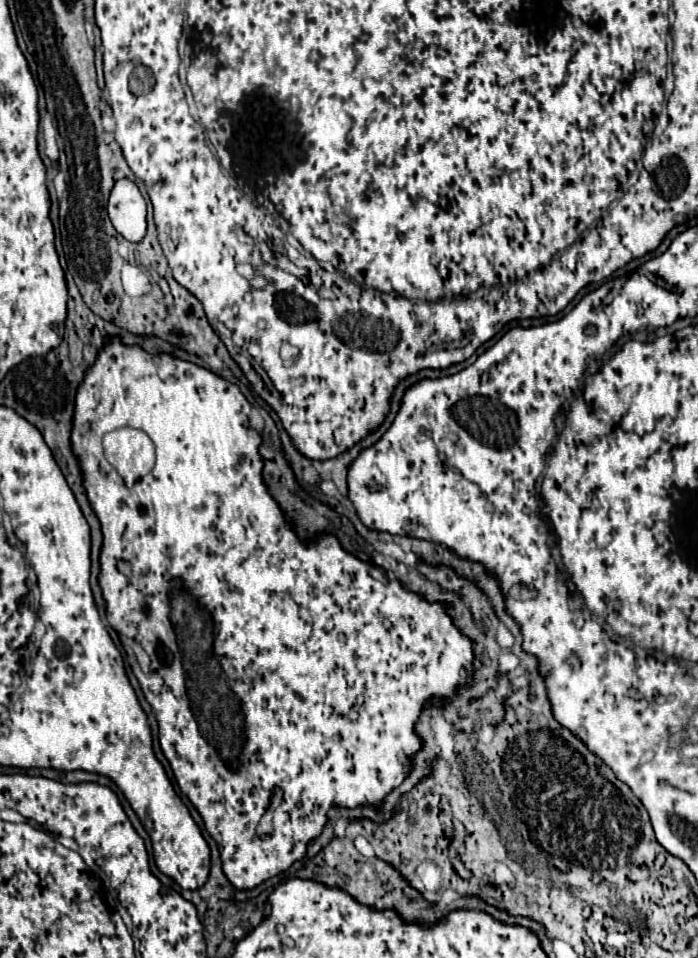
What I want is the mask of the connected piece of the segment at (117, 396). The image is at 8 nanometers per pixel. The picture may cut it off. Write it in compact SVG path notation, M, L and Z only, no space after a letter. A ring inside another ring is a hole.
M107 336L103 348L99 350L99 354L95 358L95 364L85 370L83 382L77 388L73 428L71 428L71 448L79 462L79 470L83 474L83 488L87 492L89 504L91 504L93 512L97 514L97 518L101 522L101 530L103 530L103 546L101 546L101 554L99 554L99 568L101 568L99 586L103 590L103 600L107 606L107 622L119 636L133 638L151 658L149 674L143 674L139 670L139 666L131 666L131 668L141 684L141 690L143 690L147 702L151 704L151 708L155 712L155 718L159 724L161 750L163 750L165 758L169 760L169 766L175 774L175 780L177 780L181 792L197 808L197 812L201 814L201 818L205 822L207 832L219 844L223 872L237 890L251 890L251 888L259 886L261 882L265 882L267 878L273 878L273 876L285 872L293 862L303 858L303 854L307 854L307 844L321 836L323 828L329 820L327 812L331 810L331 806L357 808L357 806L369 804L379 810L385 796L391 790L395 790L411 774L411 770L413 770L411 756L423 748L423 740L415 732L415 724L421 716L423 706L433 698L451 700L459 688L471 688L473 686L473 668L475 668L473 666L475 652L473 652L471 638L465 636L461 632L461 628L453 622L447 602L429 602L421 594L407 590L397 578L387 578L387 580L371 578L367 572L369 562L359 560L351 552L343 550L343 546L339 544L339 540L333 534L319 532L311 544L305 544L297 536L295 526L291 522L287 522L285 512L281 510L277 500L269 494L269 488L263 480L263 456L259 454L259 448L263 444L263 434L251 428L249 412L251 412L251 404L241 394L239 386L221 378L219 374L215 374L203 366L197 366L193 362L181 360L169 352L149 354L137 344L133 344L133 346L123 344L119 336ZM125 426L143 430L155 444L155 452L157 452L157 464L155 464L153 472L147 472L145 476L137 478L133 486L127 486L123 482L123 478L117 474L117 470L107 462L107 458L103 454L103 442L101 442L107 432L113 432L113 430L125 428ZM173 578L183 578L183 580L189 578L189 590L193 596L187 592L187 588L179 586L173 590L173 596L169 602L167 590L171 588ZM169 604L171 604L169 618L175 628L175 634L171 634L171 626L167 626L167 606ZM213 618L215 618L215 622L219 622L219 642L215 642ZM227 678L231 678L231 686L235 686L231 687L236 692L233 694L233 698L231 698L231 690L227 686ZM227 770L243 770L243 774L239 774L239 778L231 778L231 774L227 774ZM265 816L269 816L269 824L273 830L261 830L259 824Z

